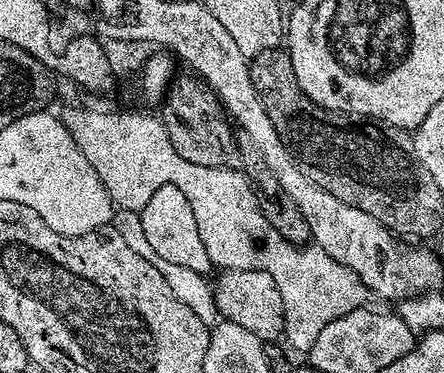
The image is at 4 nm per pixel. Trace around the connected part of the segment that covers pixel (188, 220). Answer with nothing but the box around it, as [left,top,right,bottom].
[138,185,212,276]

